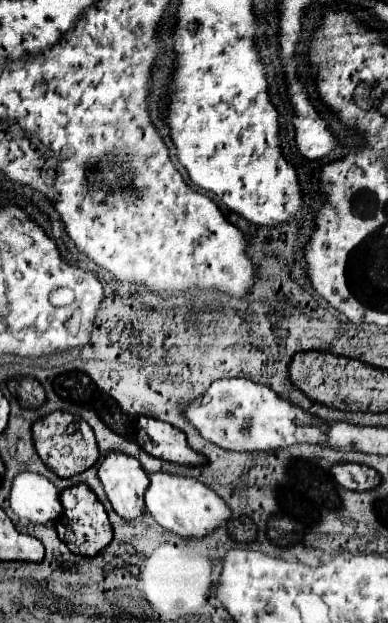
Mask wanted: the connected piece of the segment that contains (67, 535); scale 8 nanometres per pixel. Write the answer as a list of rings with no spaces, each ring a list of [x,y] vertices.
[[[78,483],[76,487],[64,489],[60,493],[60,503],[64,503],[64,515],[60,515],[60,519],[54,523],[54,529],[72,553],[92,557],[112,541],[112,525],[108,515],[88,485]]]

